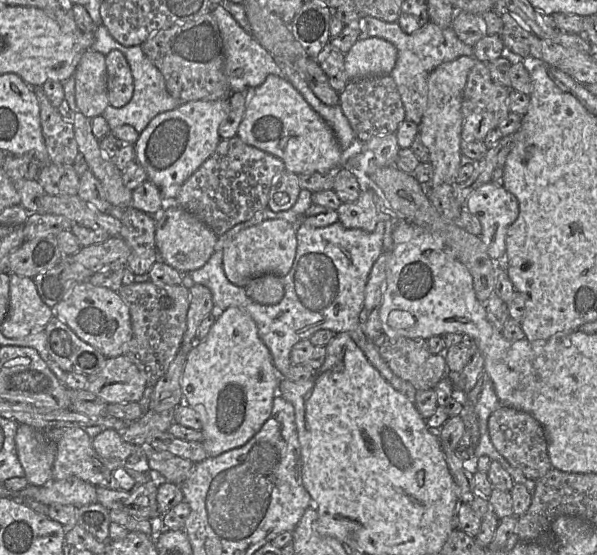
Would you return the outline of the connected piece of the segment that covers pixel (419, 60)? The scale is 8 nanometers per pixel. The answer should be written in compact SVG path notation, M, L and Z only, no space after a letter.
M372 16L359 18L361 37L378 37L392 43L397 51L397 61L391 75L397 85L405 109L405 119L419 125L427 106L427 80L430 73L444 62L449 62L460 56L473 56L473 46L462 42L454 29L449 26L440 28L433 22L428 22L415 33L404 32L396 22L386 22Z

